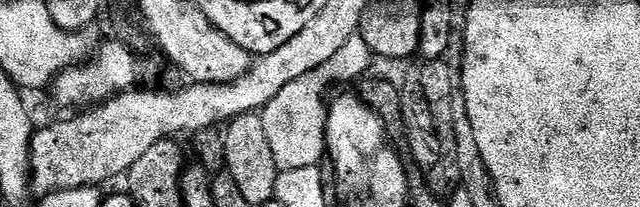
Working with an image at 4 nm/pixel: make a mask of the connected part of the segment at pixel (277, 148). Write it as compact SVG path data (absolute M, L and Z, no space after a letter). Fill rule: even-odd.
M357 34L348 39L342 50L336 56L325 62L311 73L304 74L296 82L288 82L276 98L272 98L260 112L264 122L264 131L268 133L268 142L272 145L272 158L276 158L279 172L319 167L323 163L326 151L326 117L328 115L328 96L326 87L337 80L350 80L353 76L365 77L376 57L370 51L368 42Z

